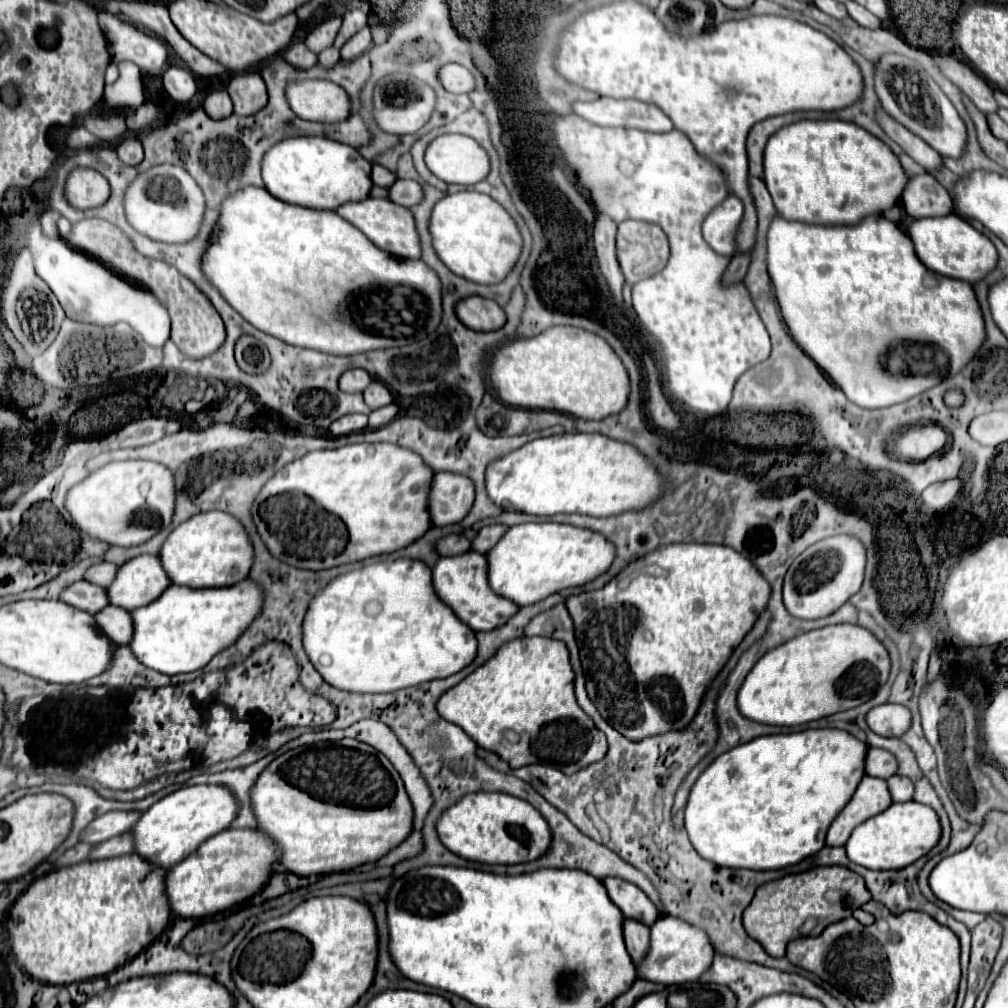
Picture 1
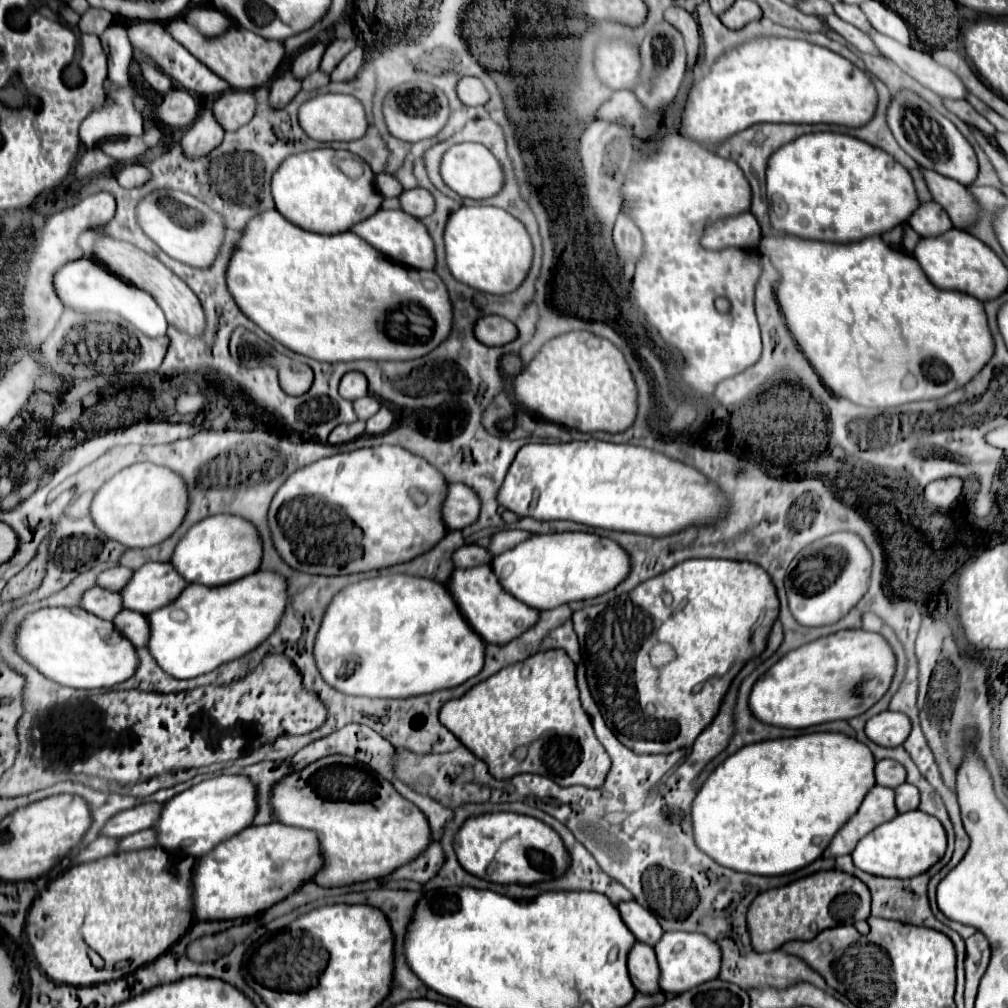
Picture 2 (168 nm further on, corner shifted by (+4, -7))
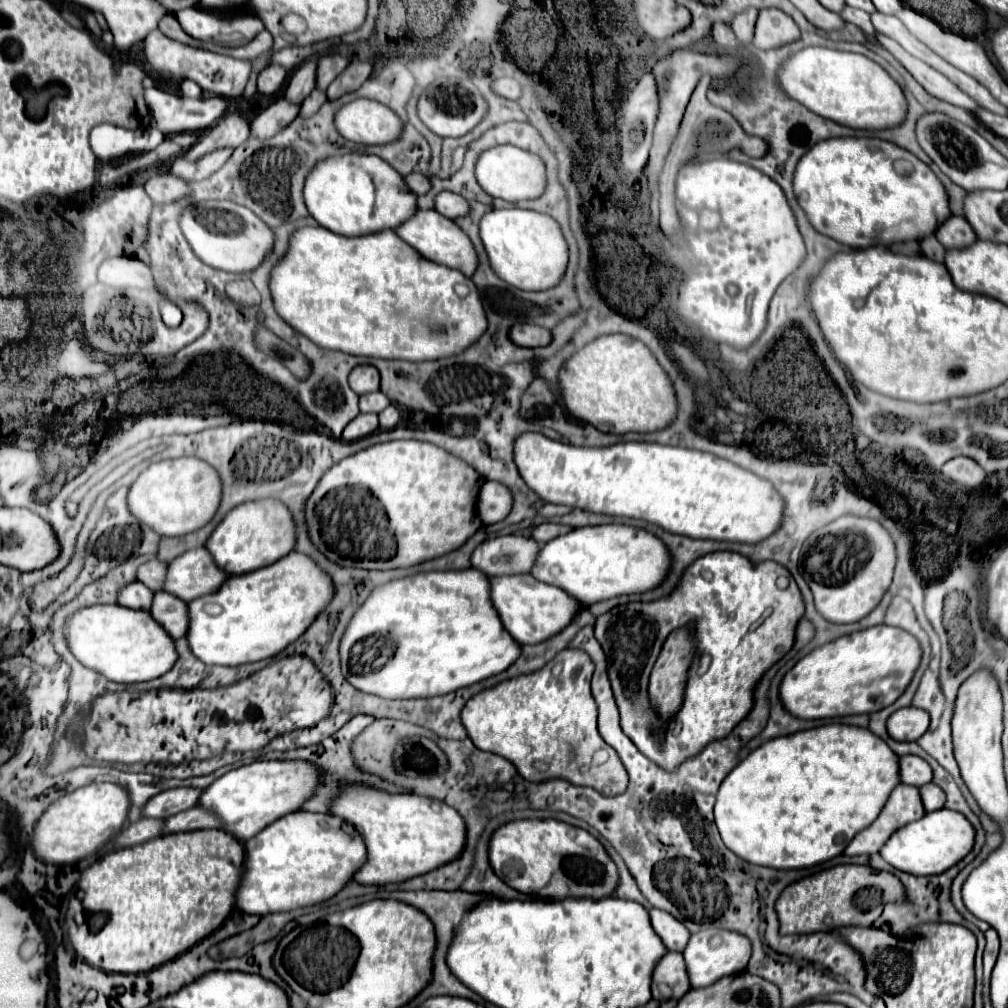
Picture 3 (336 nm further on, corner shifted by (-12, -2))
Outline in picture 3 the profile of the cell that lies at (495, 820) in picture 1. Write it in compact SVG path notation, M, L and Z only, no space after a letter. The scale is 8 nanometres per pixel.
M558 820L504 824L490 840L490 864L510 888L534 898L564 900L564 896L580 896L602 900L612 896L618 884L618 868L606 848L590 832Z

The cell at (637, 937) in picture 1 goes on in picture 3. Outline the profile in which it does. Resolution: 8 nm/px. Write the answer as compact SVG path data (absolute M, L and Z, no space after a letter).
M668 952L656 966L654 970L654 980L652 980L652 998L658 1000L658 1002L664 1002L664 1000L680 1000L686 992L690 990L690 984L688 984L688 972L684 968L684 958L680 952Z

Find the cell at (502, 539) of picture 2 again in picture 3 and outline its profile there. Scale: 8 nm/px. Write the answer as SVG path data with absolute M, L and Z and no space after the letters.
M540 524L540 526L534 528L532 538L534 538L536 542L542 542L542 546L544 546L544 544L550 542L552 538L564 536L564 534L568 534L570 530L572 530L572 526L566 526L566 524Z

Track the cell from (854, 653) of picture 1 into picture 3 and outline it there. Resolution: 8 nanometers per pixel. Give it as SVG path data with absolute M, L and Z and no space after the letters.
M886 624L872 626L828 642L804 656L784 676L780 698L792 716L804 720L872 714L896 702L920 666L920 658L920 644L910 632Z

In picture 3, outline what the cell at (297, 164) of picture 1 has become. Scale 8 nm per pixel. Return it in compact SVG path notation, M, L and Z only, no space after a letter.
M344 154L316 164L304 186L304 202L310 216L334 234L362 236L396 228L418 210L416 194L404 184L404 178L378 156Z

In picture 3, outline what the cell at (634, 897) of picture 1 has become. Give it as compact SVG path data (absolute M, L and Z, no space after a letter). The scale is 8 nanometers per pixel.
M650 910L650 920L652 920L656 934L662 938L668 950L672 952L684 950L684 944L688 944L690 940L690 932L682 922L678 922L672 914L664 910Z

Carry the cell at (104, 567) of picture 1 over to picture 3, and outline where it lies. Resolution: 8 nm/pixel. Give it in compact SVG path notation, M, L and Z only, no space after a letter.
M150 560L138 568L138 580L142 584L146 584L150 590L160 592L164 586L166 570L168 570L168 564L164 564L160 560Z

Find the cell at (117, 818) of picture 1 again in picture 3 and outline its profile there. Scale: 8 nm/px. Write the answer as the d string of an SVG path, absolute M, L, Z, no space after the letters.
M176 788L176 790L166 790L156 794L146 806L142 816L146 818L168 818L178 812L184 812L192 806L196 806L196 800L200 798L198 788Z

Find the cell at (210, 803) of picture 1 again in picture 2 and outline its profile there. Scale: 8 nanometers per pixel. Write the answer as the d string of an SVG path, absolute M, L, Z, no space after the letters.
M220 775L206 779L180 795L164 803L160 817L152 825L156 833L154 847L166 853L184 853L184 857L202 857L212 851L218 843L230 839L234 833L246 829L256 815L256 791L248 777L242 775Z

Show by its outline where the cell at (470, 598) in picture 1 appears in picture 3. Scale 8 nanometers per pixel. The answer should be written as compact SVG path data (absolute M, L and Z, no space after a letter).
M530 574L520 576L498 576L490 578L492 584L492 602L502 618L504 628L520 642L520 644L538 644L548 640L548 636L556 636L576 612L580 612L580 602L574 596L568 596L562 588L544 584Z

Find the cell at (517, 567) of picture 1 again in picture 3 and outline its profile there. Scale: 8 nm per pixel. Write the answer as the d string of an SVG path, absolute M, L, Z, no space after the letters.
M602 524L574 528L572 532L550 540L542 546L532 568L532 576L558 586L578 598L584 606L618 598L624 594L648 592L668 574L668 548L648 530L626 524Z

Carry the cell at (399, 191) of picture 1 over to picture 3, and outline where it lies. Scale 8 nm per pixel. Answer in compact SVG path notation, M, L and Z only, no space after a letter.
M440 192L436 196L436 210L446 216L446 218L460 218L460 216L466 216L468 214L468 200L462 198L460 194L454 194L454 192Z

